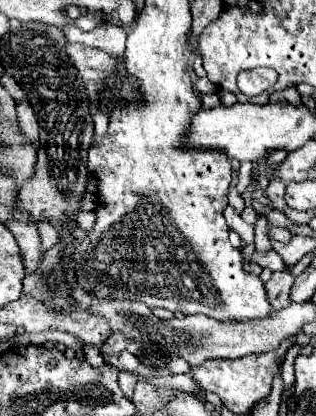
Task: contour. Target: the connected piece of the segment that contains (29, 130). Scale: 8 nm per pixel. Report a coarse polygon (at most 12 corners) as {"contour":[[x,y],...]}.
{"contour":[[18,101],[18,121],[28,141],[38,141],[38,117],[32,105]]}

